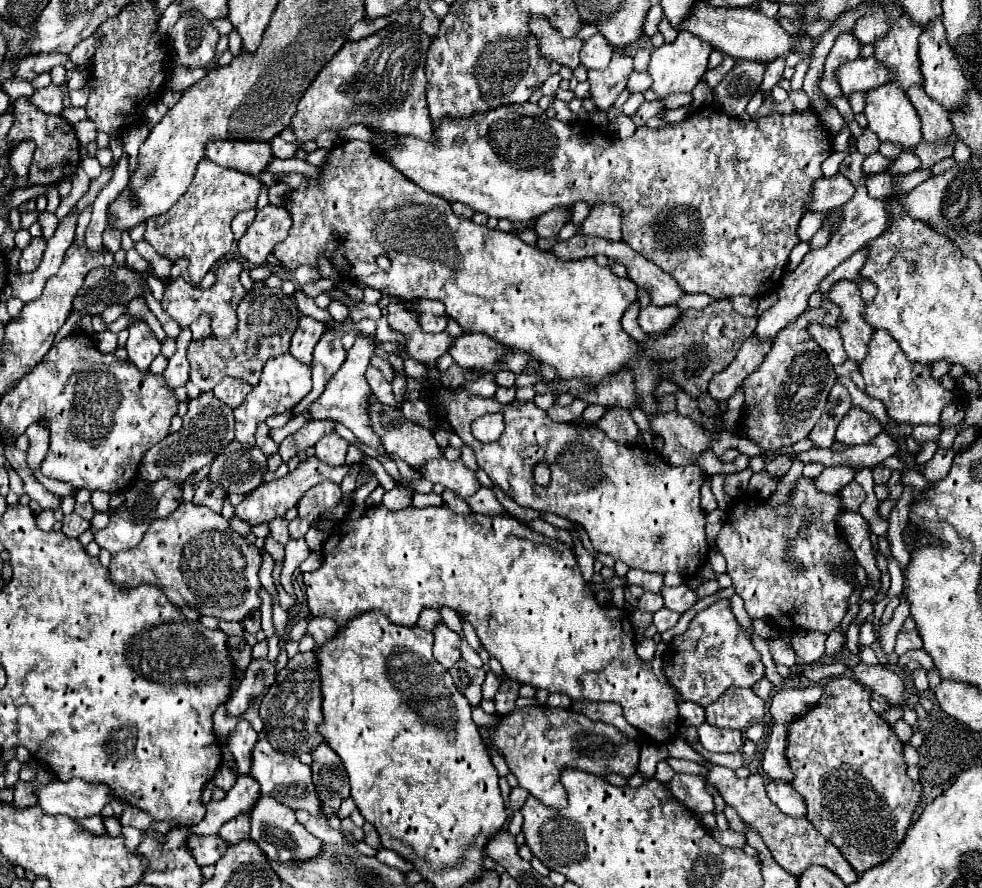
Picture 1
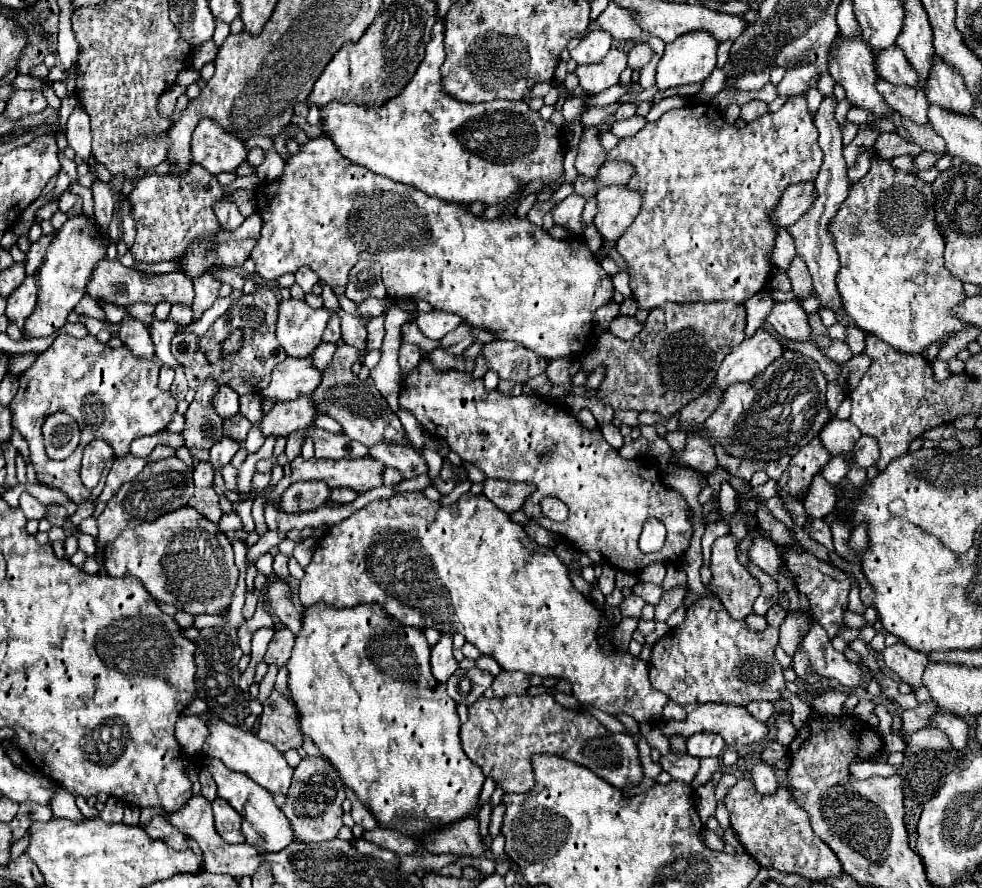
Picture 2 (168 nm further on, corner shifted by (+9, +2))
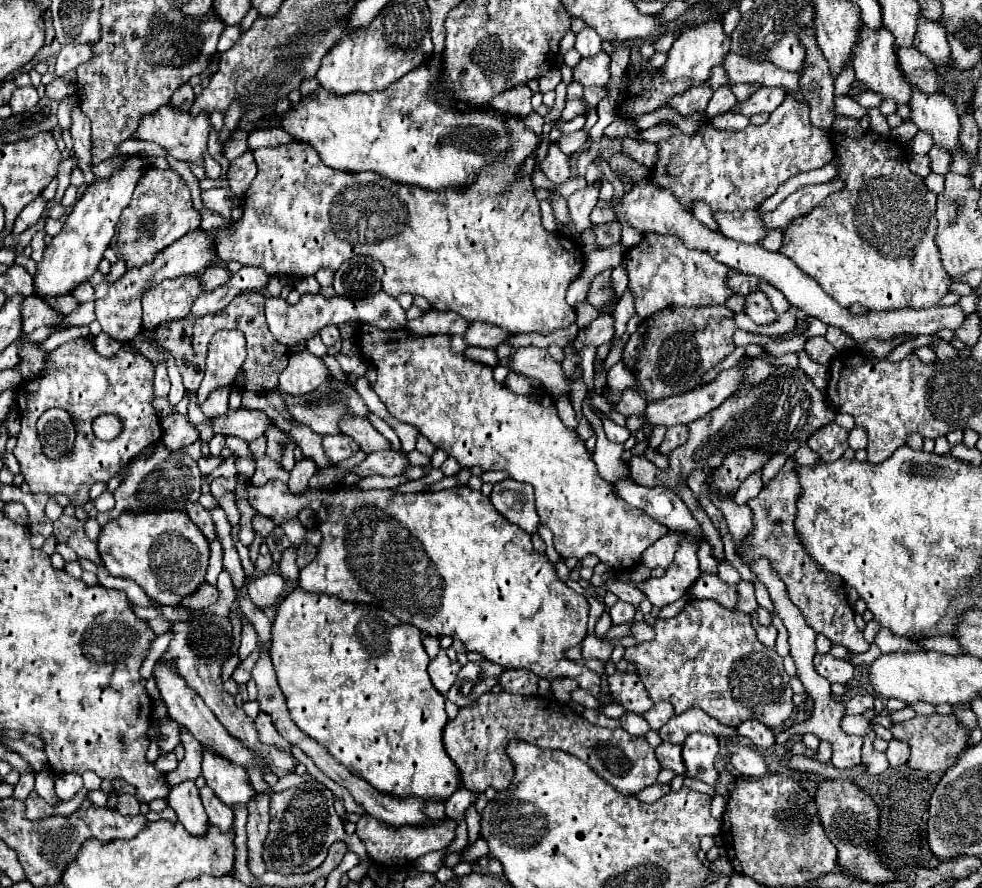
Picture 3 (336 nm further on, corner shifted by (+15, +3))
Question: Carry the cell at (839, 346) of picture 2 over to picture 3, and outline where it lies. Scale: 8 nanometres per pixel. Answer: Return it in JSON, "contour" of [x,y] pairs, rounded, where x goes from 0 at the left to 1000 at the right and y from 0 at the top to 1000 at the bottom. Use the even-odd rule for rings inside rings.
{"contour":[[[775,328],[763,330],[759,334],[759,343],[757,343],[757,352],[763,355],[769,364],[777,366],[777,364],[787,364],[791,359],[783,337],[779,332],[775,332]]]}

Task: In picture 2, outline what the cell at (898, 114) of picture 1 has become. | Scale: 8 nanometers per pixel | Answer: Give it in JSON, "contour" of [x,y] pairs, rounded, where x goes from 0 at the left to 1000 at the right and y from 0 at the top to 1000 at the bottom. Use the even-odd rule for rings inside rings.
{"contour":[[[856,43],[854,54],[850,56],[850,68],[848,68],[846,74],[844,74],[844,83],[850,88],[852,95],[856,95],[856,97],[860,99],[863,113],[865,113],[869,119],[873,119],[873,122],[877,122],[877,124],[885,124],[885,126],[887,126],[891,133],[895,133],[895,135],[911,137],[909,131],[911,131],[913,126],[899,113],[899,108],[895,108],[895,104],[893,104],[893,99],[891,99],[895,86],[891,83],[889,68],[891,68],[889,56],[887,56],[877,43],[873,43],[873,45],[858,45],[858,43]]]}

